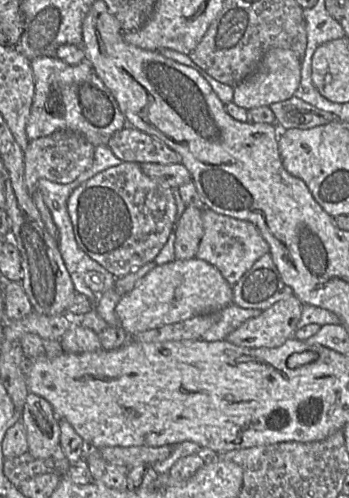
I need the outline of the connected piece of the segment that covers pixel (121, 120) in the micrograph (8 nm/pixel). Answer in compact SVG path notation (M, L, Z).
M37 57L30 61L35 80L35 93L31 113L26 125L28 139L45 137L60 130L82 134L93 146L106 146L110 138L126 126L126 119L110 90L95 73L88 61L70 65L58 57Z

